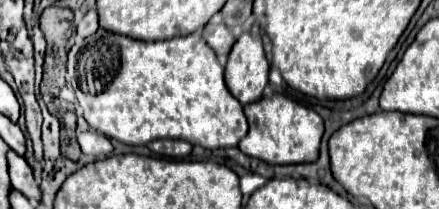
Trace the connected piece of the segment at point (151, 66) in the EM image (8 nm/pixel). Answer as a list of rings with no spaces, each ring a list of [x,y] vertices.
[[[98,29],[86,39],[86,47],[82,51],[80,45],[74,45],[68,53],[66,79],[76,91],[88,125],[106,137],[128,145],[146,145],[152,139],[184,139],[206,149],[220,149],[236,147],[248,133],[242,103],[228,91],[224,83],[224,67],[218,63],[216,53],[200,37],[200,33],[146,43]]]

